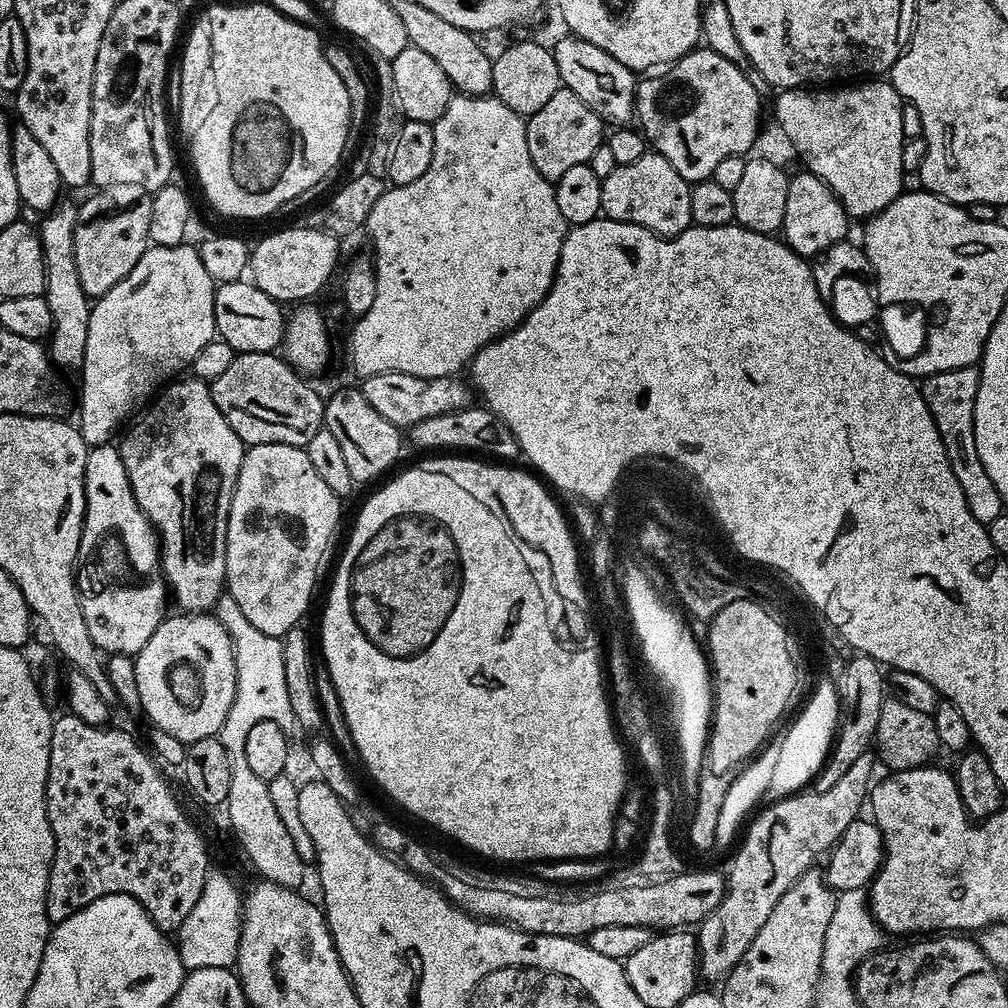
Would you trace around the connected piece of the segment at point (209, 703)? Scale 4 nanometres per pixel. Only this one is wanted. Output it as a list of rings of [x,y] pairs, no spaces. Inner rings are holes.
[[[169,615],[160,623],[158,630],[150,634],[150,642],[142,646],[134,659],[143,715],[148,715],[155,727],[166,730],[166,734],[174,734],[174,738],[187,746],[198,738],[217,735],[222,722],[226,722],[226,714],[230,714],[230,706],[236,693],[236,663],[228,631],[221,626],[215,615],[176,615],[180,616]]]

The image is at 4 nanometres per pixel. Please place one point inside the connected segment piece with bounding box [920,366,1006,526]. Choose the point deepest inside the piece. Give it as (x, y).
(950, 395)

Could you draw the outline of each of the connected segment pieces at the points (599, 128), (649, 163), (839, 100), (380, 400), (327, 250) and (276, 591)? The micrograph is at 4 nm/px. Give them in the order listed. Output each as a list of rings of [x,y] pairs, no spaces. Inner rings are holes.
[[[563,86],[547,100],[542,110],[527,117],[524,129],[530,162],[534,162],[542,178],[553,182],[562,178],[562,174],[566,174],[566,170],[571,170],[573,166],[586,164],[594,150],[598,150],[598,146],[606,140],[605,121],[601,120],[597,112],[590,110],[590,106],[586,106],[578,94]]]
[[[648,150],[644,156],[638,158],[636,162],[630,162],[629,165],[617,164],[616,169],[605,180],[601,180],[600,185],[602,186],[600,210],[607,219],[637,224],[643,228],[649,228],[651,232],[665,238],[677,236],[679,232],[685,232],[687,228],[693,227],[690,214],[692,189],[689,181],[684,180],[682,174],[678,174],[678,170],[674,170],[674,166],[670,166],[670,162],[666,162],[666,158],[659,156],[654,150]]]
[[[868,78],[847,86],[828,86],[823,90],[811,87],[786,88],[775,93],[776,120],[792,148],[804,159],[803,167],[812,172],[842,202],[849,217],[877,216],[894,198],[904,184],[904,108],[898,90],[887,79]]]
[[[391,372],[363,377],[362,391],[366,402],[370,402],[370,406],[374,406],[374,410],[378,410],[382,418],[386,418],[386,422],[401,430],[411,430],[426,418],[434,418],[438,414],[457,412],[459,408],[469,407],[474,400],[474,392],[467,383],[465,384],[456,376],[423,380],[414,378],[410,374]]]
[[[323,227],[284,228],[261,238],[250,248],[250,280],[267,296],[281,302],[308,302],[328,284],[340,260],[341,241]]]
[[[254,444],[245,451],[226,526],[224,579],[227,595],[238,602],[238,610],[242,610],[251,624],[262,630],[262,634],[282,638],[307,614],[312,604],[312,591],[316,588],[316,571],[340,524],[340,504],[341,497],[336,496],[326,482],[322,482],[304,448],[285,444]]]

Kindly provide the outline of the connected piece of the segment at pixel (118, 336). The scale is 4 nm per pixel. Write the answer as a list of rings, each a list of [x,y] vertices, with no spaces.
[[[185,242],[178,246],[150,246],[142,258],[138,258],[138,266],[134,266],[134,270],[130,270],[130,274],[126,274],[118,286],[111,288],[91,305],[82,365],[84,373],[80,376],[78,421],[82,438],[89,446],[109,443],[121,425],[137,409],[147,405],[161,386],[179,377],[183,373],[180,371],[183,368],[185,371],[191,365],[198,350],[202,350],[202,346],[206,346],[216,336],[214,298],[218,285],[210,278],[210,274],[206,274],[206,266],[202,266],[199,251],[193,245],[191,248],[190,244]]]

